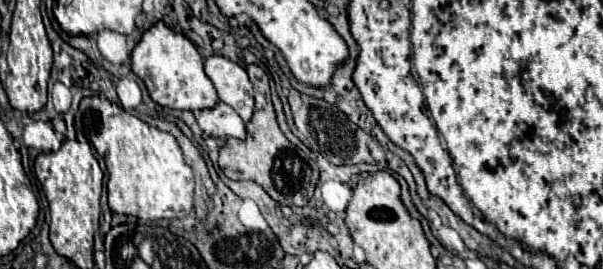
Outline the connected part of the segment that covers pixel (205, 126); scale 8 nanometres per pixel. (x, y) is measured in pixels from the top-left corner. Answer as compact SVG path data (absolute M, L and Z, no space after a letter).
M221 101L211 109L197 111L197 123L211 137L245 139L245 123L229 105Z

